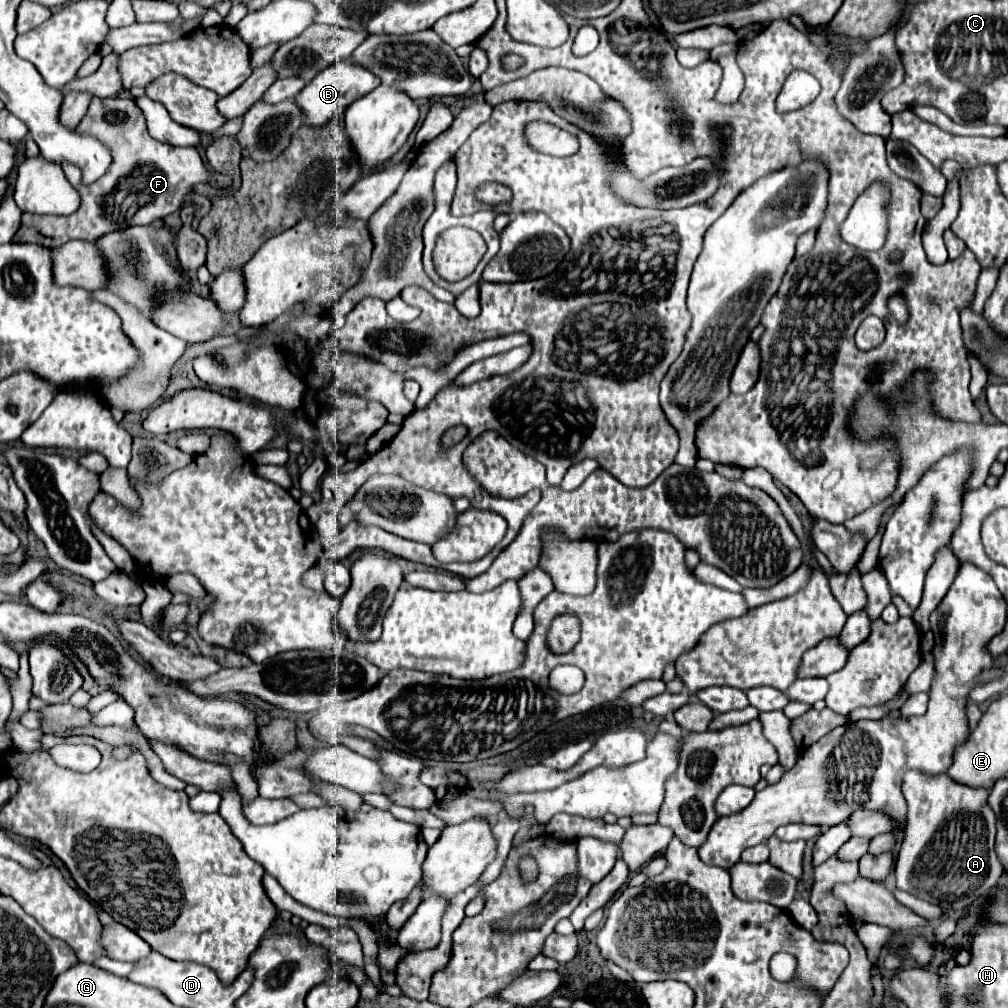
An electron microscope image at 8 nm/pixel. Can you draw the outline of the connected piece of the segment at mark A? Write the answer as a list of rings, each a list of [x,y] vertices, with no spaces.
[[[907,770],[903,776],[903,794],[907,800],[907,822],[895,864],[897,888],[933,902],[943,910],[965,910],[973,906],[1003,874],[1003,866],[995,854],[995,812],[987,804],[989,790],[959,784],[949,774],[931,776],[919,770]]]

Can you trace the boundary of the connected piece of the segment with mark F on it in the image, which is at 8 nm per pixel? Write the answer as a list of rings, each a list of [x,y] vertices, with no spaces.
[[[93,98],[77,130],[105,142],[113,150],[113,164],[103,178],[85,186],[81,184],[81,170],[65,162],[63,172],[81,196],[79,210],[69,216],[23,214],[21,228],[15,236],[23,244],[57,248],[69,240],[93,242],[103,236],[103,232],[151,224],[179,210],[197,184],[211,182],[211,172],[205,168],[199,152],[195,148],[177,148],[151,138],[141,108],[129,98]]]

